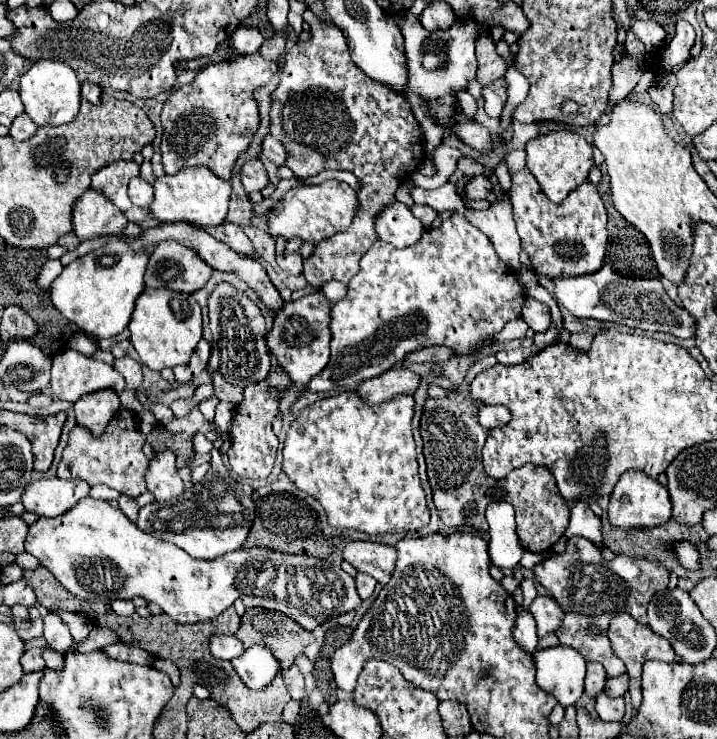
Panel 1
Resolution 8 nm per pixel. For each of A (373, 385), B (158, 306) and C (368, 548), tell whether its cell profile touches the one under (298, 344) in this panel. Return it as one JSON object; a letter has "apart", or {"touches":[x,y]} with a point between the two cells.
{"A":"apart","B":"apart","C":"apart"}

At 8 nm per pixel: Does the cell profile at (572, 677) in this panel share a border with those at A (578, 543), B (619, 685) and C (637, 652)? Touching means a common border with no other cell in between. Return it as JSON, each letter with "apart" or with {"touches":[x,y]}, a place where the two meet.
{"A":{"touches":[575,650]},"B":"apart","C":"apart"}

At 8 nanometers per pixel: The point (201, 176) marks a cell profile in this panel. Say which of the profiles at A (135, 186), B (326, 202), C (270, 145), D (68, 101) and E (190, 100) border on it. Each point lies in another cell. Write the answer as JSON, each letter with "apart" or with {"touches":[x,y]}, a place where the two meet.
{"A":{"touches":[152,196]},"B":"apart","C":"apart","D":"apart","E":{"touches":[200,165]}}

